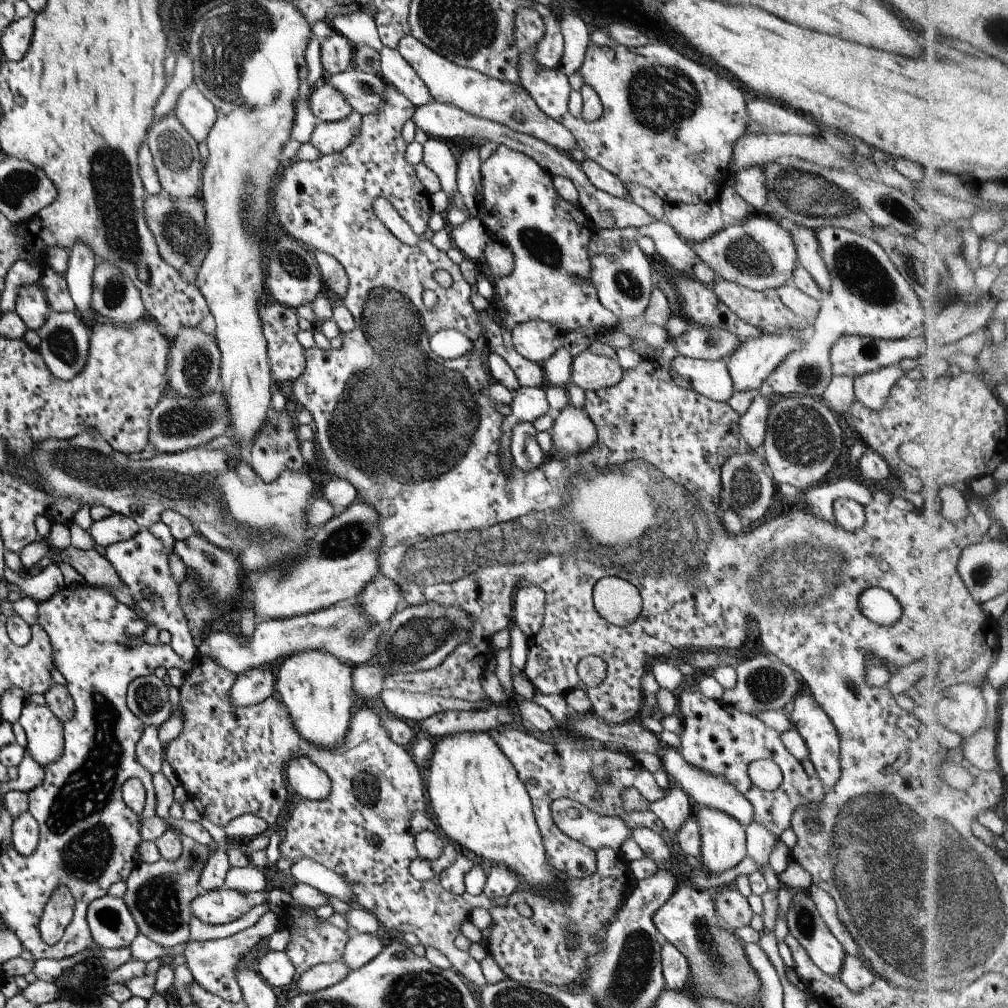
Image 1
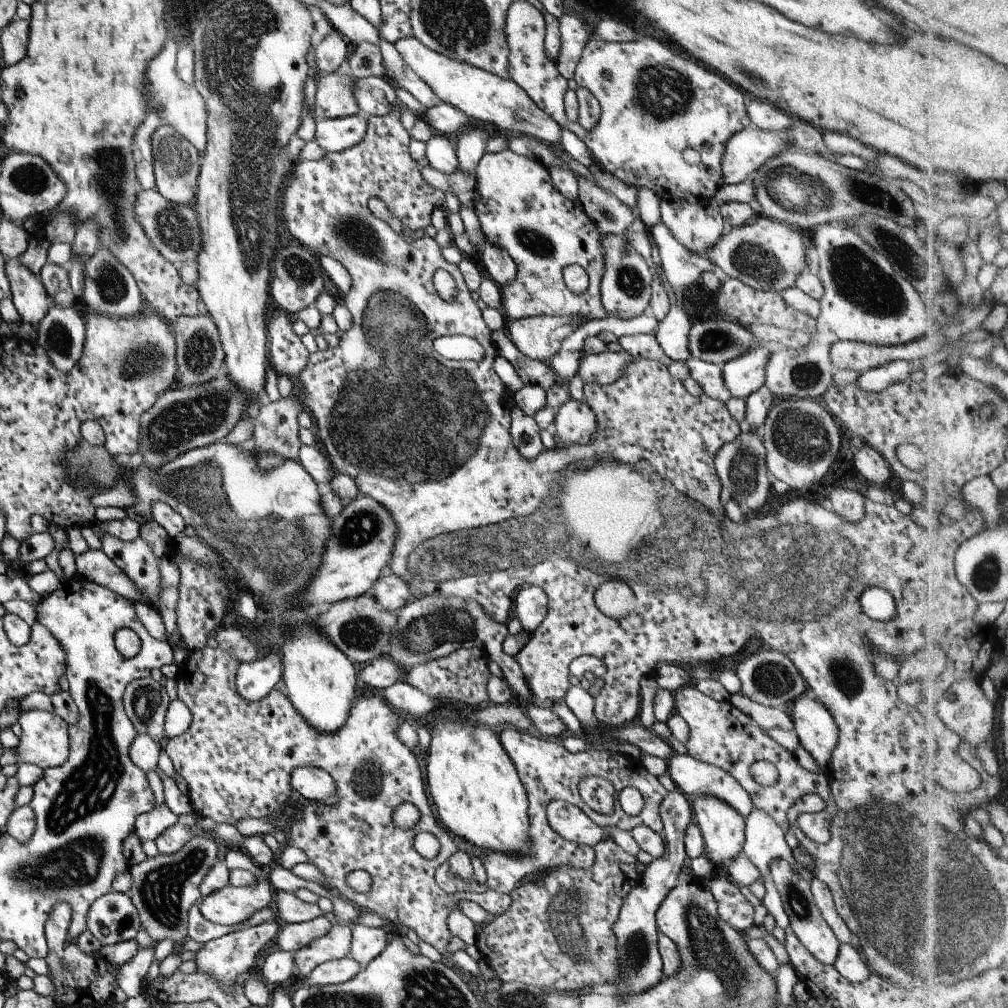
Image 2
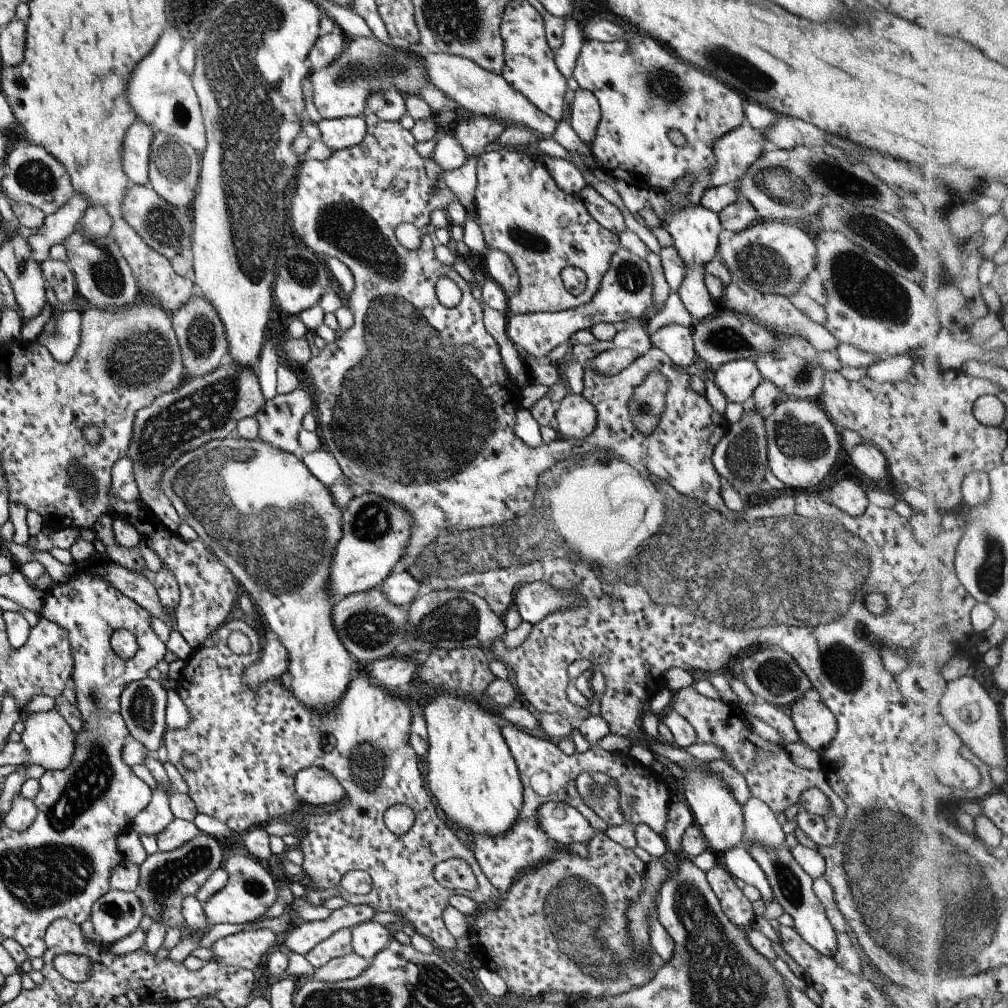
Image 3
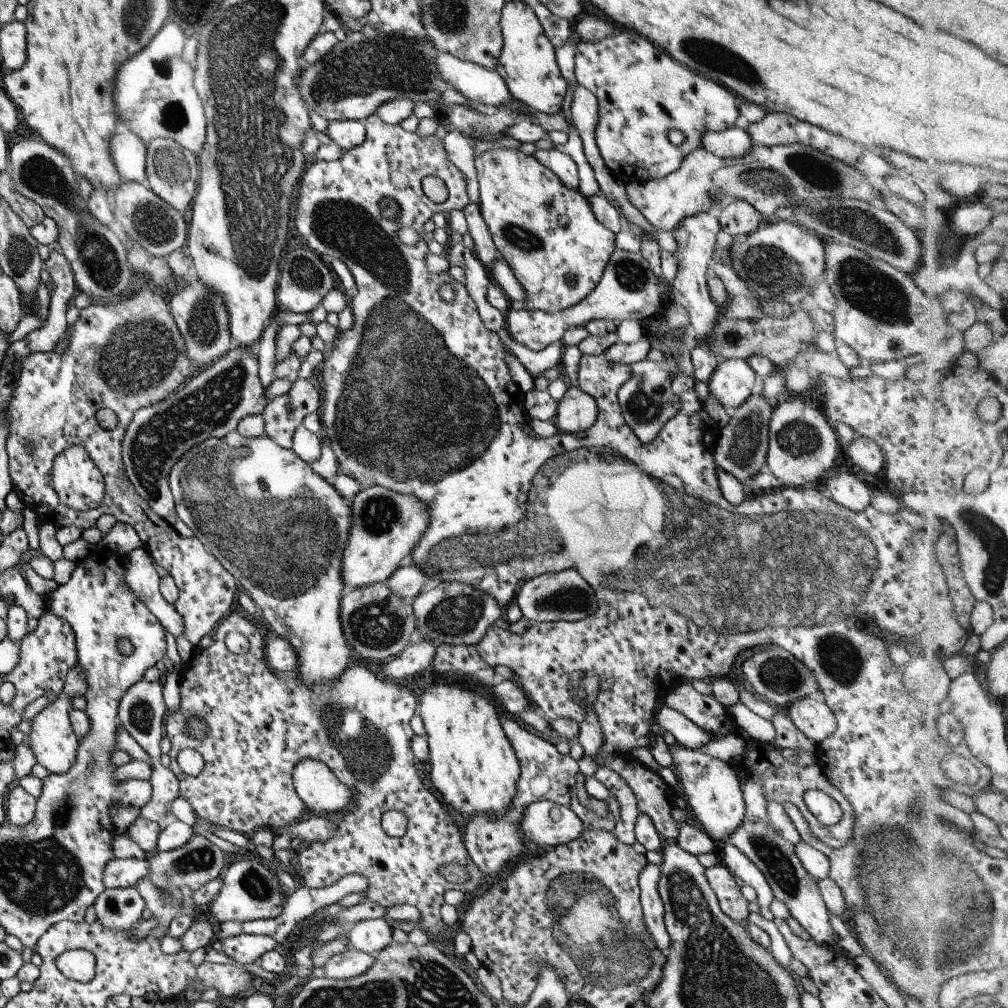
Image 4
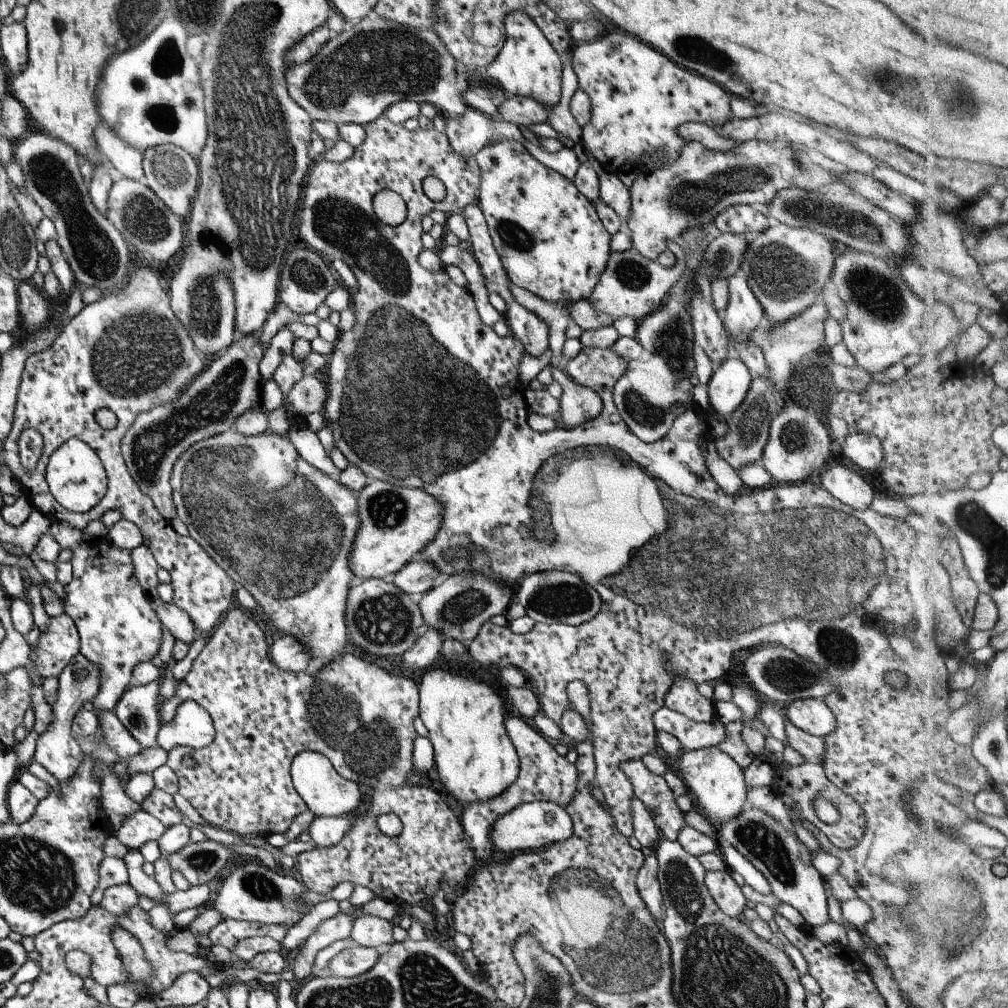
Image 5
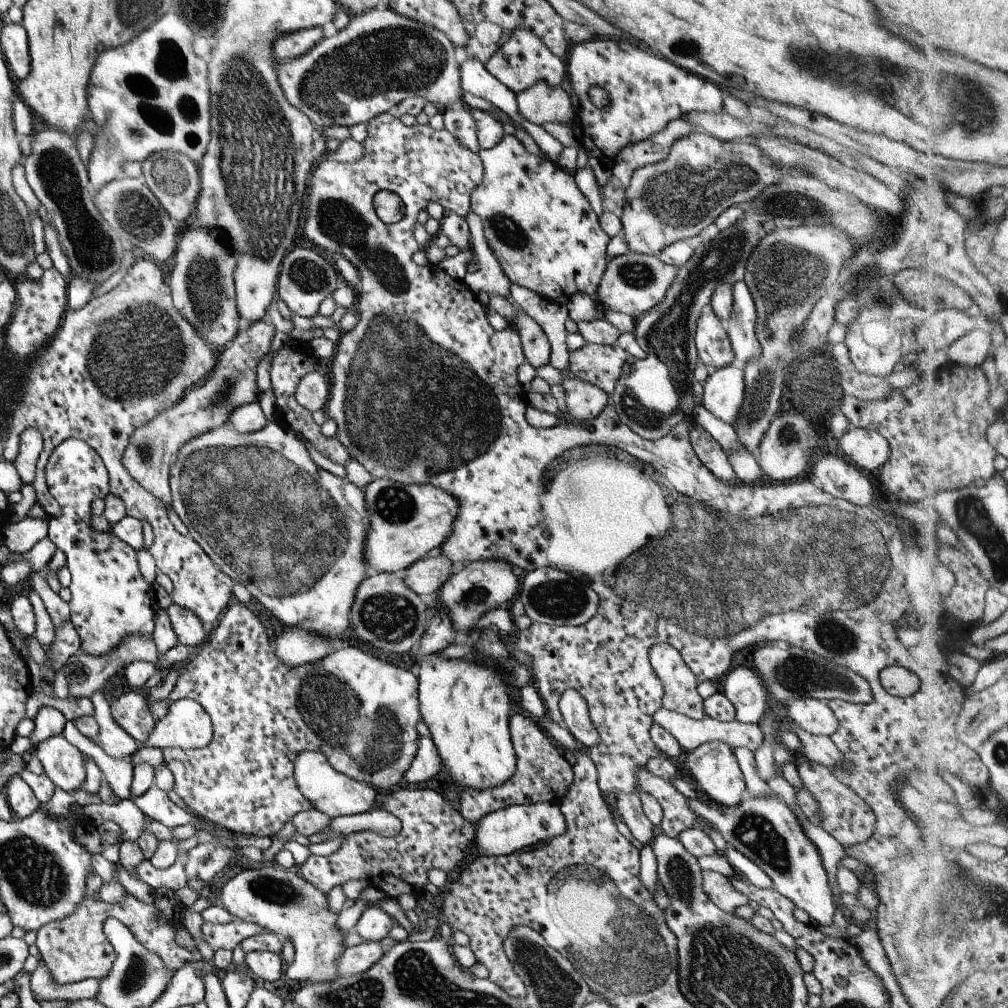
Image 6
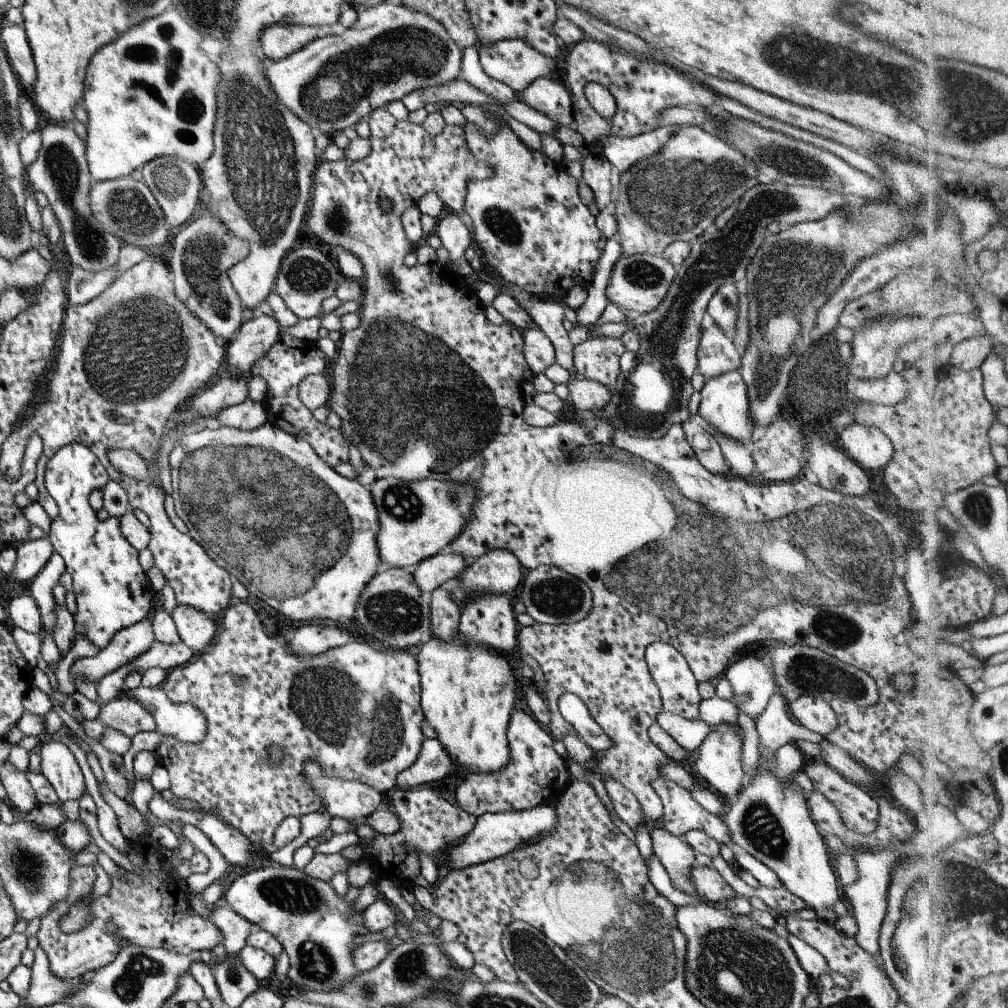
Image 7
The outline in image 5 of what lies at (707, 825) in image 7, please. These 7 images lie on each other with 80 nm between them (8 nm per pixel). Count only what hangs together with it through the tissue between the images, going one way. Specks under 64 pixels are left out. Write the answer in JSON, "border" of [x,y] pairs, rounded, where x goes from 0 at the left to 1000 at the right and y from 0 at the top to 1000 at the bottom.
{"border":[[[636,753],[617,756],[615,763],[627,778],[628,790],[638,797],[650,819],[662,833],[670,834],[672,826],[680,819],[679,806],[672,800],[660,771],[640,763]]]}

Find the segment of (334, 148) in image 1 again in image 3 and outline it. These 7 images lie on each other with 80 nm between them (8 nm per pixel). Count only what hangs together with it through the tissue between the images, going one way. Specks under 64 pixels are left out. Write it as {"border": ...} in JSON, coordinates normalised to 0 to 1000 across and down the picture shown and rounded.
{"border":[[[360,115],[319,118],[313,123],[320,141],[328,151],[353,145],[363,133]]]}

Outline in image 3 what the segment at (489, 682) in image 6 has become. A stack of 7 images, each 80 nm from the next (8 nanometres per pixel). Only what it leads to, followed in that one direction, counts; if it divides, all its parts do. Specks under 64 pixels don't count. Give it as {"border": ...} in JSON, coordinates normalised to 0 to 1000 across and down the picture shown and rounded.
{"border":[[[443,687],[432,688],[420,700],[424,720],[424,745],[420,754],[424,756],[424,782],[441,812],[469,829],[481,827],[493,831],[497,827],[501,829],[505,819],[511,817],[519,790],[512,759],[489,713],[468,694]]]}

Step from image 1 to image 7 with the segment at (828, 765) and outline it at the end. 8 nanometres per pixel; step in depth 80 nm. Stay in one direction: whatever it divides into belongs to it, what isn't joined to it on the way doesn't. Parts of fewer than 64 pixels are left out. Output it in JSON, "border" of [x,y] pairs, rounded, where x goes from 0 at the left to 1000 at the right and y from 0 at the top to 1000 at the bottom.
{"border":[[[807,689],[791,691],[782,698],[782,704],[789,716],[815,731],[830,720],[828,707],[822,701],[822,697]]]}

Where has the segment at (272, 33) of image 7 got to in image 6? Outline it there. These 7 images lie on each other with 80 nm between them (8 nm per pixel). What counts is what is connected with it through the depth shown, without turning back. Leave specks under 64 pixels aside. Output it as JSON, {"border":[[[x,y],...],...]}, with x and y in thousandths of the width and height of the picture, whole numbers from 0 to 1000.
{"border":[[[309,27],[297,29],[290,33],[281,33],[269,43],[268,53],[277,62],[298,57],[319,38],[318,27]]]}

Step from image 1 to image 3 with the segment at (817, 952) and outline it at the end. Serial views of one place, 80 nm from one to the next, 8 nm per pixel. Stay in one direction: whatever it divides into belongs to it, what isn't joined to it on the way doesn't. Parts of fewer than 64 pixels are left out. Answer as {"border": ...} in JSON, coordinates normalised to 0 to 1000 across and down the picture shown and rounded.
{"border":[[[741,837],[738,841],[753,861],[757,863],[766,890],[775,899],[777,906],[787,913],[786,921],[793,927],[795,933],[799,937],[803,937],[807,942],[811,942],[814,948],[826,949],[830,941],[829,925],[824,921],[813,893],[805,883],[806,872],[787,853],[783,842],[773,839],[771,843],[767,843],[767,841],[757,841],[751,837],[749,839]]]}

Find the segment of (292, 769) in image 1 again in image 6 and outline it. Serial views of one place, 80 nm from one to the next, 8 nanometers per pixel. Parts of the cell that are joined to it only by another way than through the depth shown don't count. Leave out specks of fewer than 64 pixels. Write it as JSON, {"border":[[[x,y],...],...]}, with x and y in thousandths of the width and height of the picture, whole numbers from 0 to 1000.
{"border":[[[298,746],[291,755],[290,763],[292,776],[297,786],[313,803],[317,804],[326,812],[363,807],[370,802],[370,795],[373,791],[370,781],[362,780],[362,777],[352,776],[348,771],[333,767],[317,746]]]}

